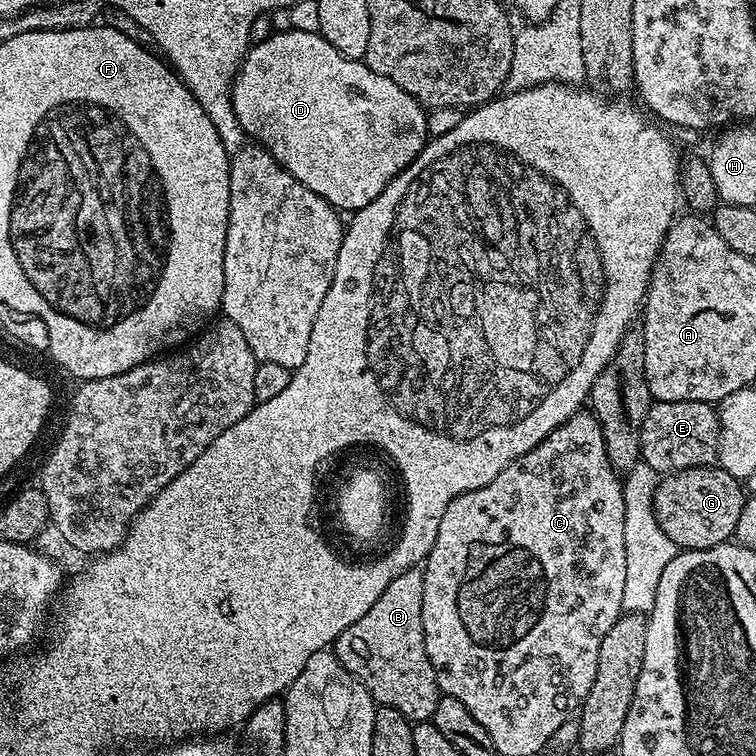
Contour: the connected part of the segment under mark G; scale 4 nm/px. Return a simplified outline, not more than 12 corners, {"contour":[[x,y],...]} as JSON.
{"contour":[[717,465],[665,475],[652,505],[677,549],[735,535],[745,499]]}

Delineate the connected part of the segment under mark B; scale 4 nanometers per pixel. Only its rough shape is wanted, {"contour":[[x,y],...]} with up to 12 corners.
{"contour":[[424,573],[398,574],[334,645],[377,705],[431,721]]}

